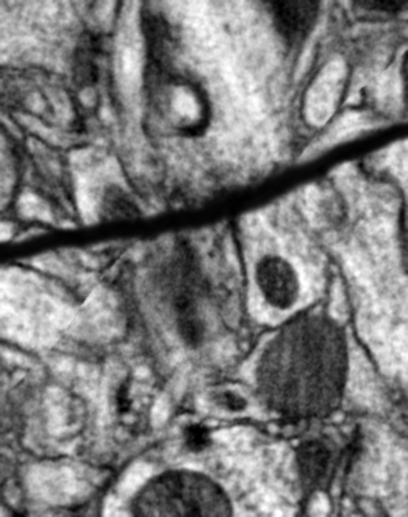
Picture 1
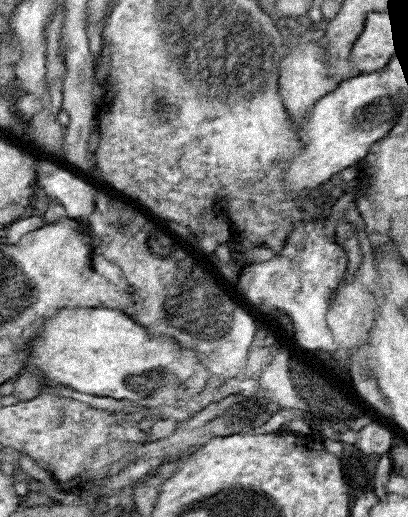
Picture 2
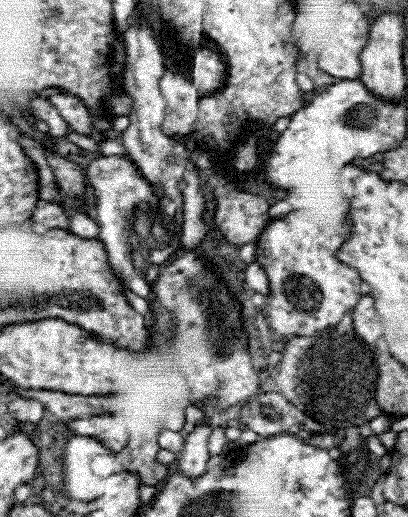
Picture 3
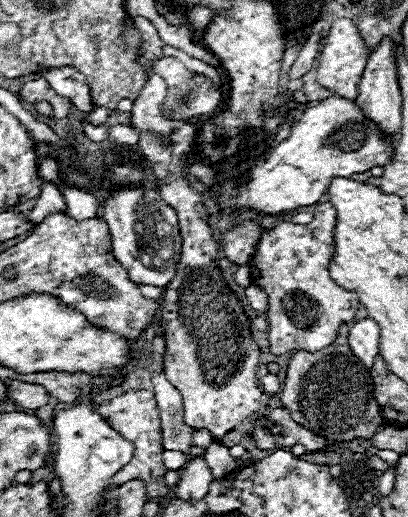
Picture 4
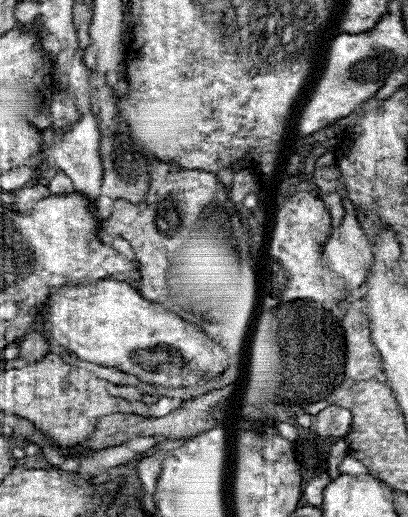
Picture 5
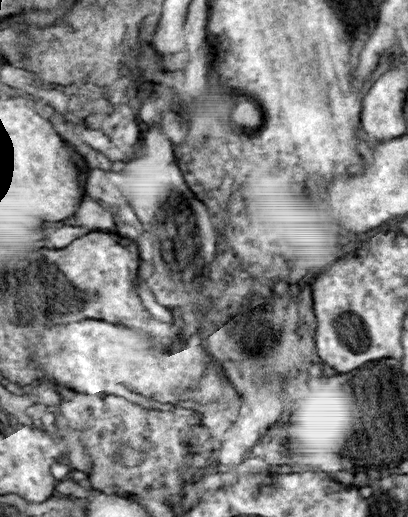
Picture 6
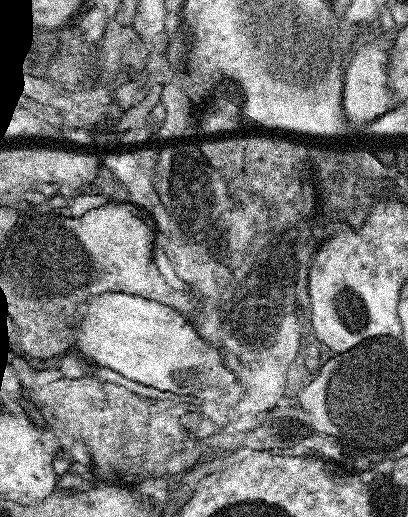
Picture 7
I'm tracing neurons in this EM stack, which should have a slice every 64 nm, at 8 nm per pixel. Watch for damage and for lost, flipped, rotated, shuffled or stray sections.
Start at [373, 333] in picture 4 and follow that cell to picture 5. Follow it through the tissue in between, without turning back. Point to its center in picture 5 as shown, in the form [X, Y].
[349, 255]

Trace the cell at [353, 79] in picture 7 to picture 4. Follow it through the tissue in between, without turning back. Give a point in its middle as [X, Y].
[342, 64]

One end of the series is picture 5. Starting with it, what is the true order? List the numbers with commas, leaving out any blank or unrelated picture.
5, 2, 7, 6, 1, 3, 4

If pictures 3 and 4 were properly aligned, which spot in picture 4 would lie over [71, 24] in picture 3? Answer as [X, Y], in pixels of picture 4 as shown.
[73, 7]

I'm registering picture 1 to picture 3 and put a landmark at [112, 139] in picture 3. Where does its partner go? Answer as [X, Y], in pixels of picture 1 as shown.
[93, 128]

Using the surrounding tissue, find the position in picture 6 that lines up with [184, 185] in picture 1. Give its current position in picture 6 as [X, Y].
[242, 186]

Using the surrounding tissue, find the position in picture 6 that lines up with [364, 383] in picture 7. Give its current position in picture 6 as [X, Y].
[365, 403]

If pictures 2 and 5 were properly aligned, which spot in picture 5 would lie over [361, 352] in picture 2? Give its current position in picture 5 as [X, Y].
[353, 305]

